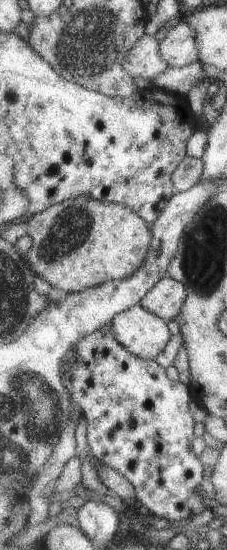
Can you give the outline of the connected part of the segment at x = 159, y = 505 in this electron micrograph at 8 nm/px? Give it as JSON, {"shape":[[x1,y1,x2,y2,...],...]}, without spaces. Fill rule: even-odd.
{"shape":[[111,323,76,343,69,353,74,355,74,359,66,371,68,379,63,382,75,406,87,421,86,439,96,459,126,475,136,491,136,500,157,518,164,517,170,522,177,522,186,521,200,513,205,516,209,511,200,485,204,481,206,467,202,459,190,449,196,438,194,415,190,409,190,401,195,398,190,384,169,379,166,368,155,359,147,360,130,353,124,344,120,345,116,341,116,332,112,331]]}

